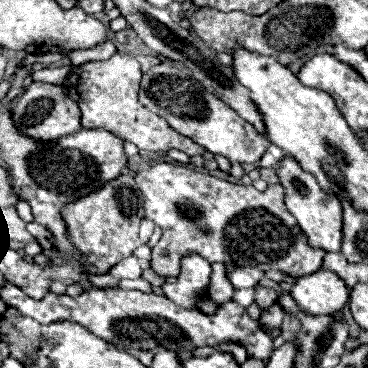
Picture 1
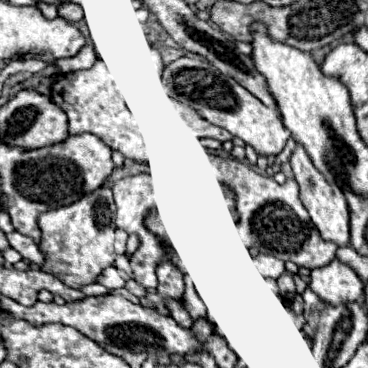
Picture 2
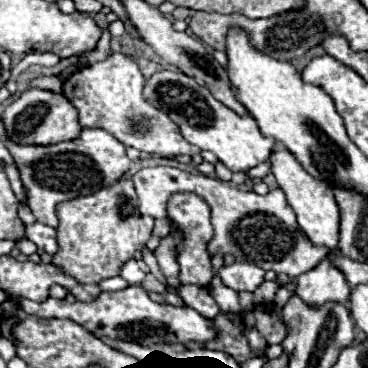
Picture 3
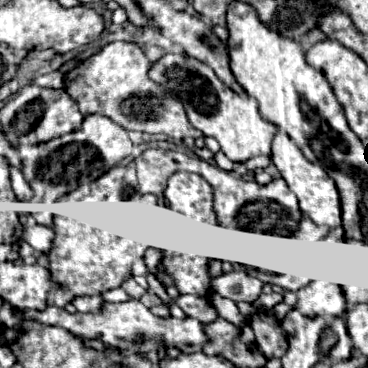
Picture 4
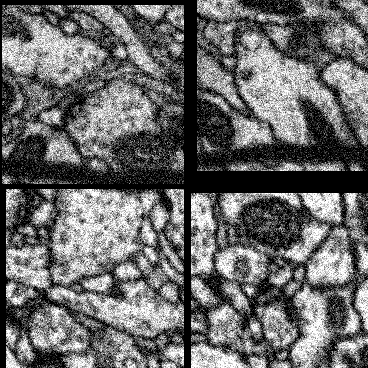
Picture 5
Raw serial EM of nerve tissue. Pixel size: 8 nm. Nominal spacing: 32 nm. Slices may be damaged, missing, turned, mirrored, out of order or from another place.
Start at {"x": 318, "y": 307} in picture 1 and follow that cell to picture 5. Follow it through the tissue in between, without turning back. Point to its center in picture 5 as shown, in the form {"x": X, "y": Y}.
{"x": 335, "y": 263}

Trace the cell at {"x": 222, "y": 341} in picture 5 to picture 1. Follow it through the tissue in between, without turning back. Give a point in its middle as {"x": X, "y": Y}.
{"x": 236, "y": 350}

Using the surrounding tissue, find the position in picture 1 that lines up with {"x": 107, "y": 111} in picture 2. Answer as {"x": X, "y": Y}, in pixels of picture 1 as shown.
{"x": 119, "y": 105}

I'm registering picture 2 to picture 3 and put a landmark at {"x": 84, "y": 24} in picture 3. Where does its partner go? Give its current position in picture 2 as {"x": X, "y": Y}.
{"x": 66, "y": 32}

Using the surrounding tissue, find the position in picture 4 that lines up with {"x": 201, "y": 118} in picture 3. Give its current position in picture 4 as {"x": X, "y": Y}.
{"x": 204, "y": 100}

